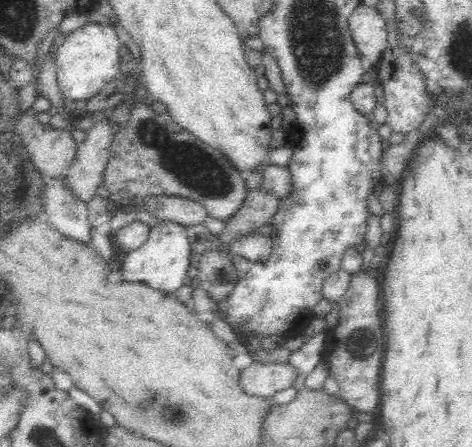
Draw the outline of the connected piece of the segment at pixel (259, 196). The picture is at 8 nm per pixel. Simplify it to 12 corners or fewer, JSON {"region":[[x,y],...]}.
{"region":[[249,190],[240,208],[224,221],[222,243],[257,234],[270,224],[279,198]]}

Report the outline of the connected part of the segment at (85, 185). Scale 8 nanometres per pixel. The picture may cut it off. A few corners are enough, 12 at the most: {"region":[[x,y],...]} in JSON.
{"region":[[96,118],[64,183],[88,203],[103,184],[114,121]]}

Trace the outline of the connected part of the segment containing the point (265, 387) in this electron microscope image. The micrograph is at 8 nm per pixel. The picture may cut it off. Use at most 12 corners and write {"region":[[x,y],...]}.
{"region":[[252,362],[240,374],[240,388],[268,398],[293,387],[289,362]]}

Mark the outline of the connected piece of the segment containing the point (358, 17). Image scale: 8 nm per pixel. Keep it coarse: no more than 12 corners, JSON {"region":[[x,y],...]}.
{"region":[[360,3],[348,26],[366,65],[388,42],[379,10]]}

